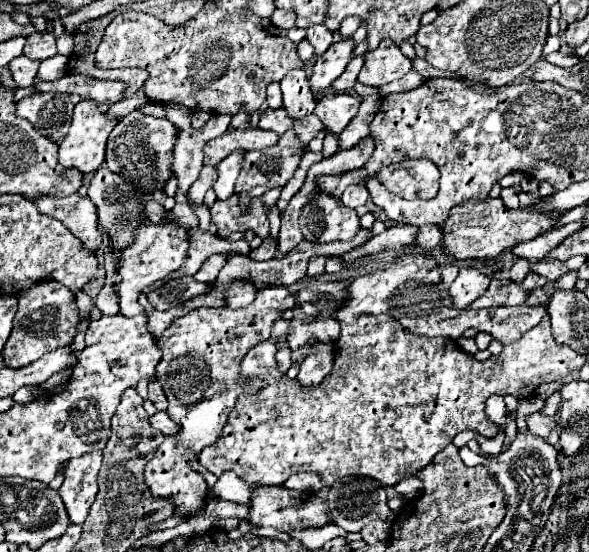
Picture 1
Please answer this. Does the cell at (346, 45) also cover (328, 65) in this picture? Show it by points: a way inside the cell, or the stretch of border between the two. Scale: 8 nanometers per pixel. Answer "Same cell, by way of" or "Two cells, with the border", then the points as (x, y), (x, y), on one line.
Same cell, by way of (341, 62)

